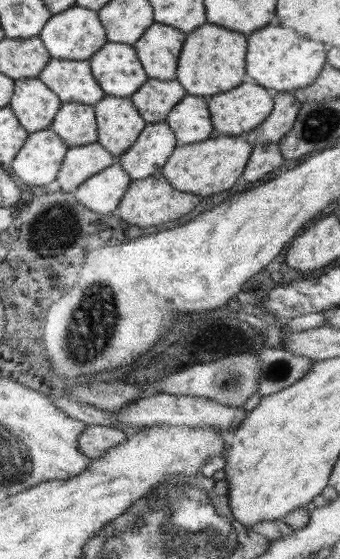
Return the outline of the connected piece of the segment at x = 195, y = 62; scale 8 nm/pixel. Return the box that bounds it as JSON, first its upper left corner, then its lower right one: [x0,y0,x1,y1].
[179,23,250,97]

